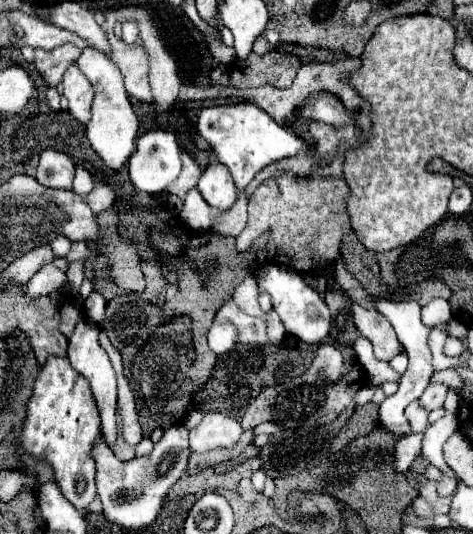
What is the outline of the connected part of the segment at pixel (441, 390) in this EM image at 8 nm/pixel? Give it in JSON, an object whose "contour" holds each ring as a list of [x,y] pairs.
{"contour":[[[431,384],[423,392],[423,396],[419,398],[419,402],[429,412],[429,410],[435,410],[435,408],[443,408],[445,396],[447,396],[447,386],[445,384]]]}

